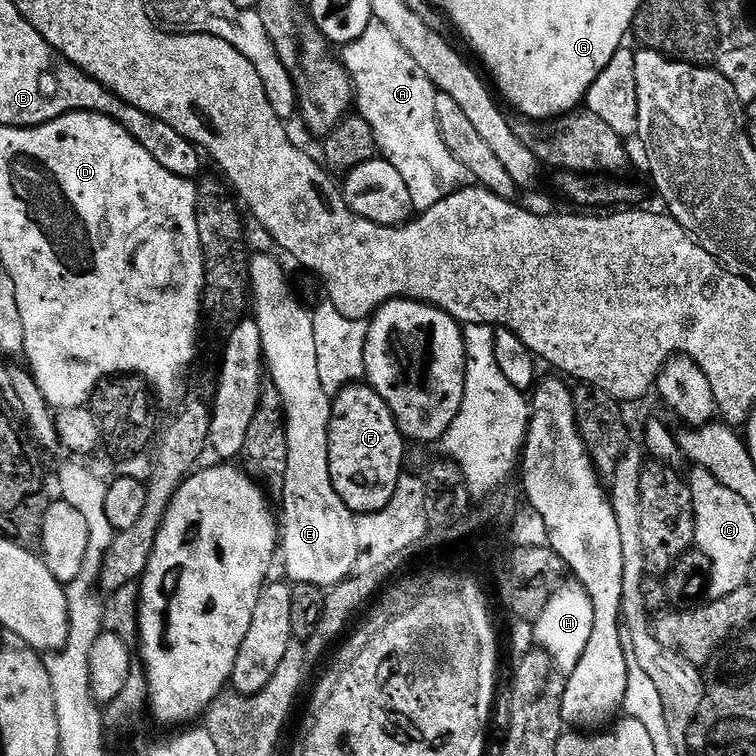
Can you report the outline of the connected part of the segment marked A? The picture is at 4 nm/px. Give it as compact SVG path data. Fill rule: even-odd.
M386 35L375 37L378 46L392 46L392 60L376 60L376 68L368 64L368 72L360 72L360 68L350 68L350 75L354 85L354 100L362 113L364 120L370 122L370 126L376 131L376 146L382 153L383 159L389 160L397 168L398 174L406 176L407 182L412 186L412 204L418 210L433 208L438 203L436 196L440 192L450 195L448 188L457 191L452 187L454 184L460 188L456 180L464 180L464 173L468 168L455 157L444 141L443 132L439 126L439 119L435 114L435 98L438 93L437 88L433 86L432 80L418 66L418 62L413 58L411 51L404 48L403 43L395 35Z

